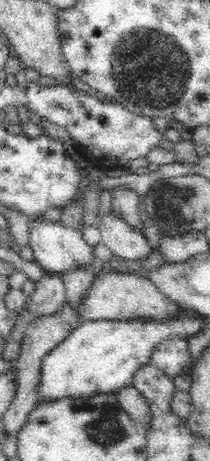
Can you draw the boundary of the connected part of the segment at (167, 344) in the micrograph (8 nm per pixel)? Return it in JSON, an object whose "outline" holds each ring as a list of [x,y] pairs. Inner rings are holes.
{"outline":[[[175,334],[162,337],[151,350],[149,361],[167,377],[180,375],[190,358],[186,338]]]}

